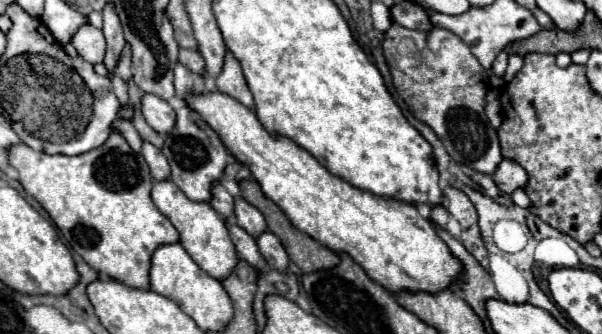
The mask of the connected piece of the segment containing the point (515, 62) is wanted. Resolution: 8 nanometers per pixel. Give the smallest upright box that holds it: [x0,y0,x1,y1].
[504,54,524,82]

